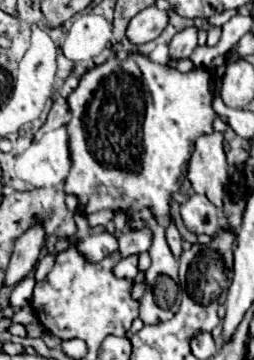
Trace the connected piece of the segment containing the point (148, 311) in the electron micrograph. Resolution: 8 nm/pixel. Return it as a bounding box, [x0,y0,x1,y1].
[139,290,175,324]

